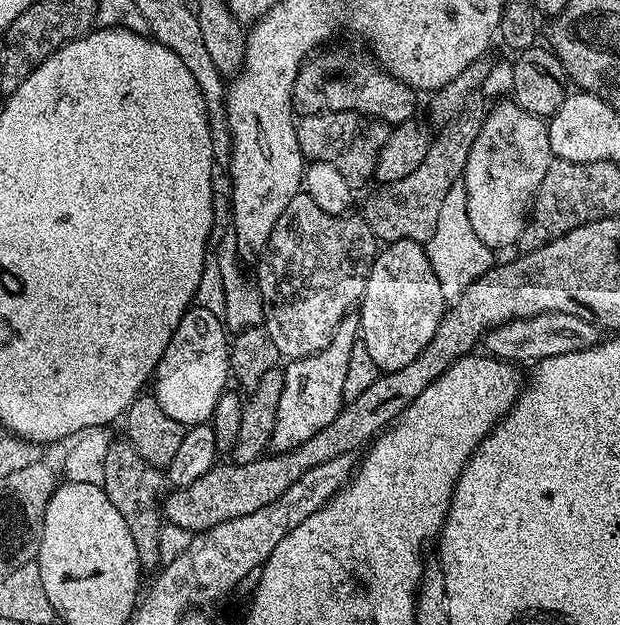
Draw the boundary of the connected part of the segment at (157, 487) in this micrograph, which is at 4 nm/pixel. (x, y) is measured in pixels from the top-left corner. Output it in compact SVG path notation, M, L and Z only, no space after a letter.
M126 439L112 440L108 455L105 456L104 467L102 487L105 495L109 495L109 503L113 503L113 507L121 511L125 523L129 523L129 535L133 535L133 543L137 543L140 566L144 570L154 570L161 561L159 528L165 523L161 512L161 494L164 492L163 485L165 486L164 470L158 465L145 463L145 459L137 455L137 447L133 447L133 443Z

